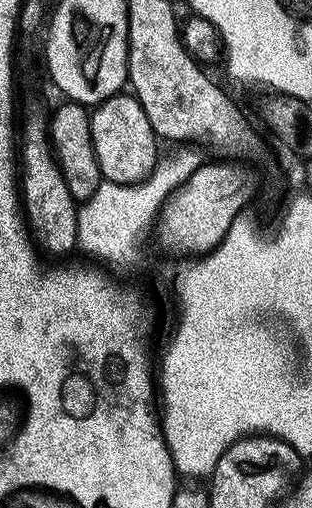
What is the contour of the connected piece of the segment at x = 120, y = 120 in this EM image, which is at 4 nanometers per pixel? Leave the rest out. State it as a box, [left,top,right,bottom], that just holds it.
[90,93,158,184]

